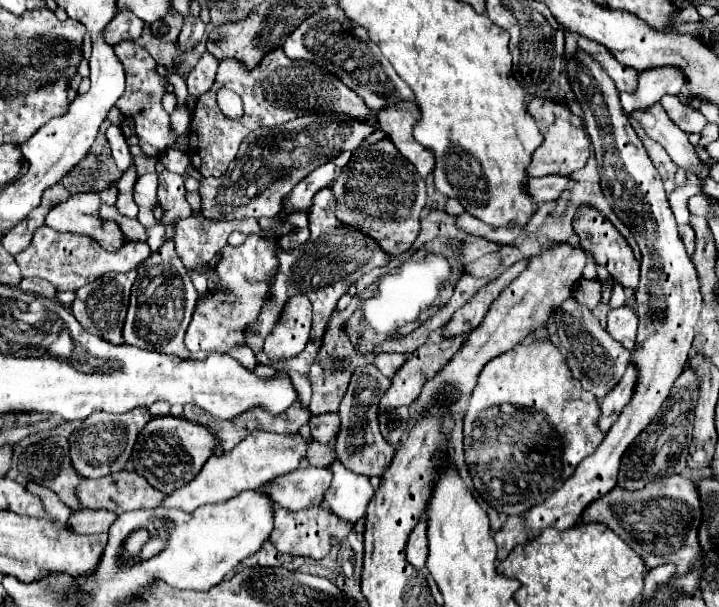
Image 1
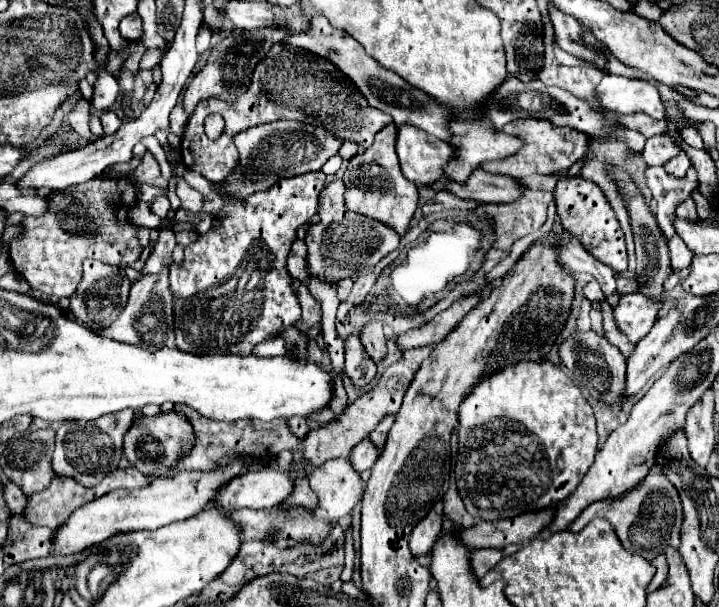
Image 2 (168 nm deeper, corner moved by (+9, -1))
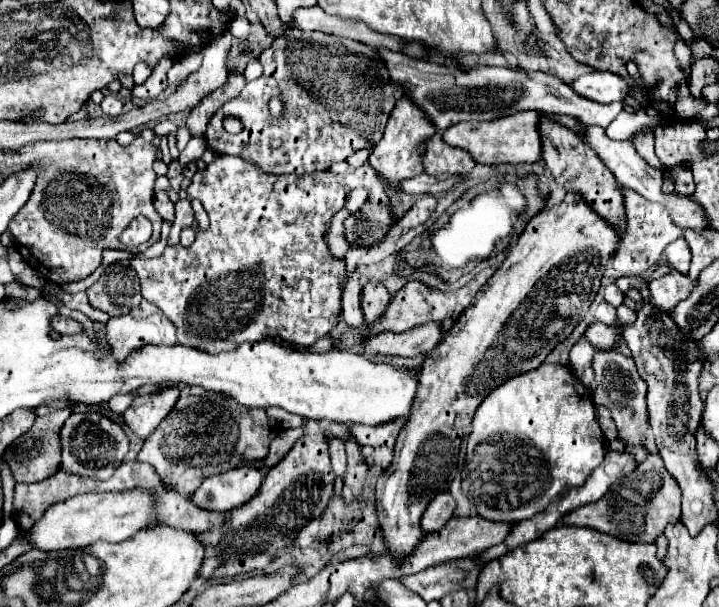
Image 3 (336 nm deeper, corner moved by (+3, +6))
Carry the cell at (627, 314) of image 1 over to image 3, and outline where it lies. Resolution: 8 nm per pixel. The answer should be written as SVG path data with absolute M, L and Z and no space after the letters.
M671 271L649 283L651 299L647 299L647 301L653 301L653 305L657 305L657 309L671 311L679 301L689 297L689 293L693 291L695 285L697 285L697 279L691 279L689 275Z

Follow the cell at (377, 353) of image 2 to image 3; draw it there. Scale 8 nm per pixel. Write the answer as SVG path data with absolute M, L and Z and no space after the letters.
M367 281L361 289L361 309L365 315L365 321L377 321L377 313L385 309L389 303L391 293L381 281Z

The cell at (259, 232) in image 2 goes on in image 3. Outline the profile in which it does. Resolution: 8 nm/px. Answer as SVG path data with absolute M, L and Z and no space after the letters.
M219 155L213 163L209 163L203 171L197 171L191 179L191 185L187 187L189 197L195 197L203 203L205 211L209 211L211 227L207 231L197 231L197 239L189 245L169 245L161 257L157 259L131 259L131 267L135 269L139 281L141 281L141 295L149 301L155 303L177 327L177 339L179 343L187 347L195 347L205 353L221 353L221 351L233 351L245 341L263 341L269 337L281 337L283 341L291 341L297 345L311 347L317 339L323 335L329 335L329 331L337 325L339 315L341 315L341 297L343 297L343 279L347 275L347 267L343 259L337 259L331 255L329 245L325 241L329 221L331 217L345 205L345 189L337 181L337 177L329 171L321 173L311 173L311 175L273 175L265 173L261 167L257 167L253 161L243 159L243 157L231 157L231 155Z

